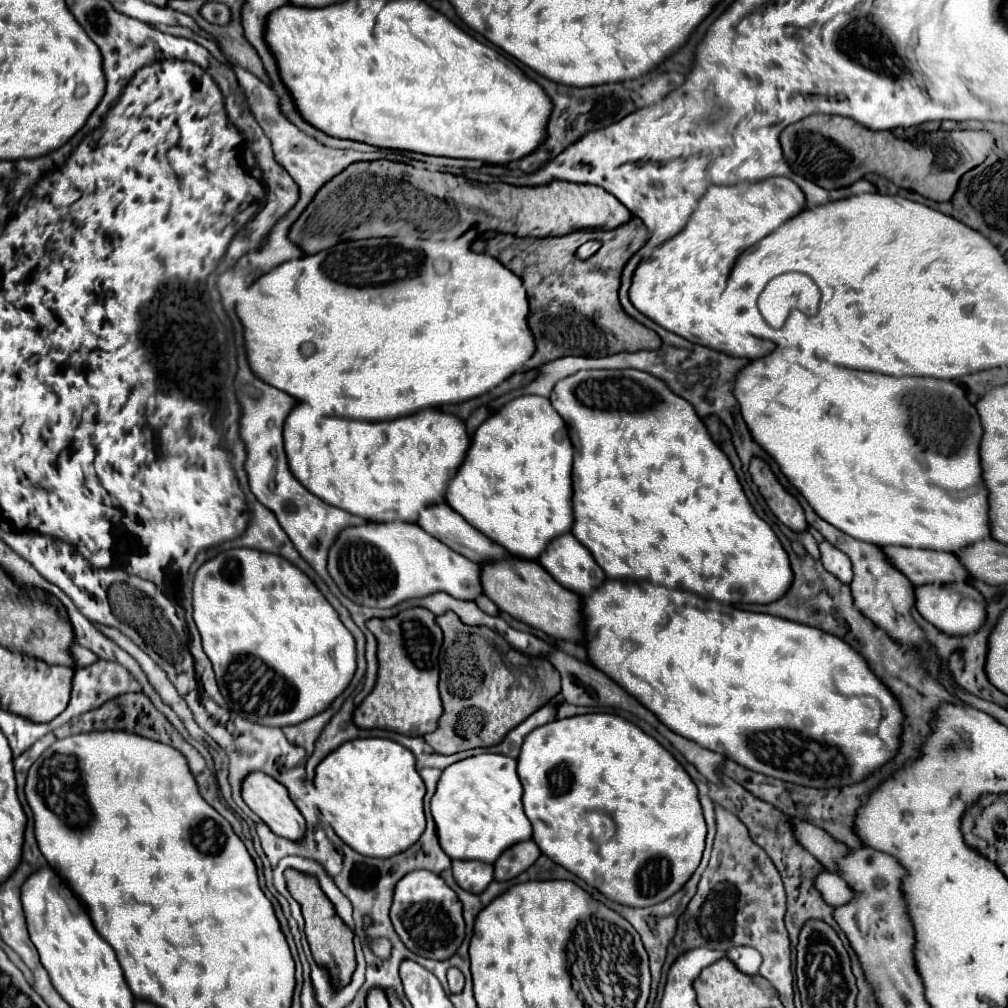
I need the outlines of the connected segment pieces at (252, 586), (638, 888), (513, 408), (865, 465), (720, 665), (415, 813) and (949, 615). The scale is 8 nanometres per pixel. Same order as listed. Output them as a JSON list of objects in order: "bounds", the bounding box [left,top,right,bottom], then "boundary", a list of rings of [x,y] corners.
[{"bounds":[193,548,357,728],"boundary":[[[233,548],[233,550],[217,554],[213,560],[207,560],[197,570],[195,580],[193,580],[193,620],[195,620],[197,628],[199,628],[201,638],[203,638],[203,650],[209,656],[209,660],[213,662],[217,684],[219,684],[219,690],[221,690],[225,702],[241,718],[245,718],[249,722],[255,722],[255,724],[261,724],[261,726],[283,728],[283,726],[293,726],[293,724],[299,724],[303,720],[309,720],[309,718],[313,718],[317,714],[321,714],[349,686],[349,682],[353,680],[355,670],[357,670],[355,640],[353,640],[351,632],[339,620],[339,614],[335,612],[335,608],[327,602],[327,598],[309,580],[307,574],[303,574],[299,568],[295,568],[295,564],[287,562],[283,556],[277,556],[277,554],[251,550],[251,548]]]},{"bounds":[517,714,707,908],"boundary":[[[583,714],[583,716],[571,716],[565,720],[555,720],[551,724],[539,726],[533,732],[525,736],[525,742],[521,746],[521,754],[517,758],[517,774],[523,784],[523,806],[525,814],[533,826],[533,842],[539,844],[539,850],[549,856],[555,864],[567,868],[569,872],[577,874],[581,880],[585,880],[589,886],[597,888],[605,898],[619,902],[623,906],[631,908],[645,908],[651,904],[659,904],[679,892],[683,884],[691,878],[695,868],[699,866],[707,826],[703,820],[701,804],[697,798],[697,788],[691,782],[689,774],[683,770],[683,766],[651,736],[647,736],[639,726],[633,722],[617,716],[617,714]]]},{"bounds":[447,396,573,560],"boundary":[[[519,396],[491,414],[475,432],[471,448],[459,472],[447,488],[447,504],[455,508],[471,526],[499,542],[513,556],[535,560],[555,536],[571,532],[573,526],[573,444],[563,418],[555,412],[549,398]]]},{"bounds":[735,346,991,552],"boundary":[[[781,346],[771,352],[771,356],[751,360],[743,372],[739,372],[739,380],[735,382],[735,398],[739,400],[743,418],[747,420],[747,426],[751,428],[753,438],[777,460],[781,466],[781,472],[789,478],[789,482],[807,498],[811,508],[829,524],[839,528],[841,532],[871,542],[877,546],[907,546],[917,548],[913,544],[949,544],[949,546],[919,546],[927,550],[941,550],[941,552],[959,552],[979,540],[985,540],[991,536],[989,528],[989,500],[987,500],[987,486],[983,480],[981,470],[981,458],[979,458],[979,444],[983,436],[981,420],[975,410],[975,406],[967,400],[963,388],[959,388],[953,382],[947,380],[935,380],[935,378],[895,378],[895,376],[883,376],[875,372],[861,372],[861,370],[845,370],[839,366],[833,366],[827,360],[819,360],[813,354],[803,354],[797,348],[783,348]]]},{"bounds":[583,580,903,788],"boundary":[[[609,580],[599,588],[599,592],[591,592],[591,596],[585,596],[583,602],[587,602],[587,654],[593,666],[597,666],[601,672],[607,672],[611,680],[617,684],[623,684],[627,692],[631,692],[639,702],[655,712],[667,728],[673,732],[691,738],[699,746],[705,746],[707,750],[715,750],[723,754],[729,760],[735,760],[737,764],[799,786],[809,788],[841,788],[847,784],[855,784],[865,780],[869,774],[873,774],[877,768],[881,768],[885,762],[893,760],[899,746],[901,746],[901,732],[903,732],[903,712],[899,708],[899,700],[895,700],[893,692],[877,680],[871,674],[871,668],[867,666],[865,658],[853,650],[849,644],[845,644],[841,638],[831,636],[823,630],[791,622],[785,618],[777,618],[771,614],[757,614],[757,612],[745,612],[731,608],[727,604],[719,604],[707,598],[701,598],[697,594],[689,594],[683,590],[669,590],[657,584],[647,582],[621,582],[621,580]]]},{"bounds":[313,738,425,856],"boundary":[[[357,738],[341,744],[317,766],[313,782],[325,820],[363,856],[395,856],[413,846],[425,830],[425,784],[415,768],[415,756],[393,740]]]},{"bounds":[915,584,985,636],"boundary":[[[925,584],[915,588],[915,598],[917,598],[917,610],[919,614],[931,622],[937,630],[949,634],[949,636],[967,636],[975,634],[977,630],[983,628],[985,624],[985,598],[977,588],[971,584]]]}]

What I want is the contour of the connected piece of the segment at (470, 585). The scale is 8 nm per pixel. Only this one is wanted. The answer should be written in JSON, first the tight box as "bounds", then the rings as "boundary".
{"bounds":[327,522,483,608],"boundary":[[[369,522],[365,526],[347,528],[339,534],[335,546],[331,546],[327,568],[341,592],[363,606],[391,608],[407,598],[431,592],[447,592],[459,600],[483,596],[481,566],[459,556],[417,524]]]}

